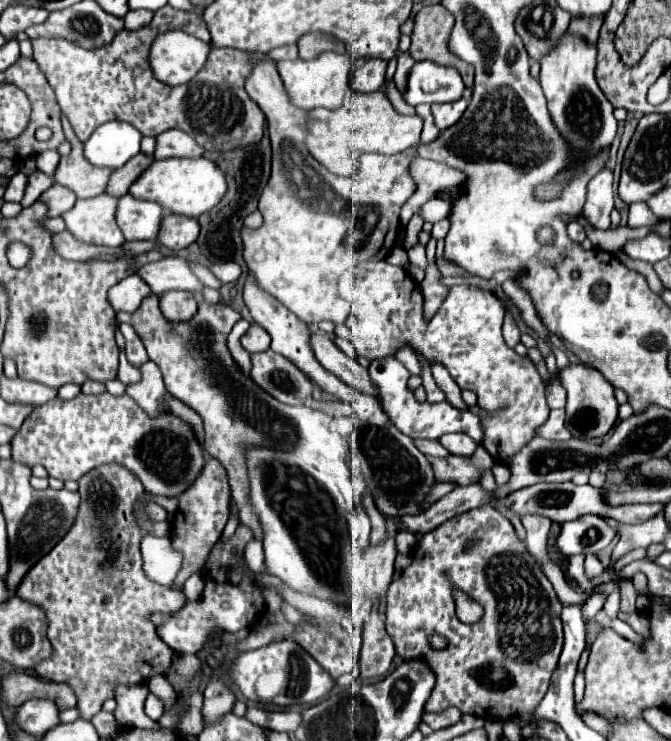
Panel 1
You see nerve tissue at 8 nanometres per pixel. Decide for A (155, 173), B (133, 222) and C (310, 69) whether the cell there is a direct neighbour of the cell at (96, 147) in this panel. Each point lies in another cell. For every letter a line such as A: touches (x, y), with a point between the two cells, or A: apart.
A: apart
B: apart
C: apart

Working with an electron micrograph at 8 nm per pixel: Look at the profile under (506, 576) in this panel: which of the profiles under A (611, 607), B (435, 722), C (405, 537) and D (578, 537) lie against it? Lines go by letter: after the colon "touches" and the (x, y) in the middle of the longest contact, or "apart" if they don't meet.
A: apart
B: touches (445, 709)
C: touches (395, 541)
D: apart

